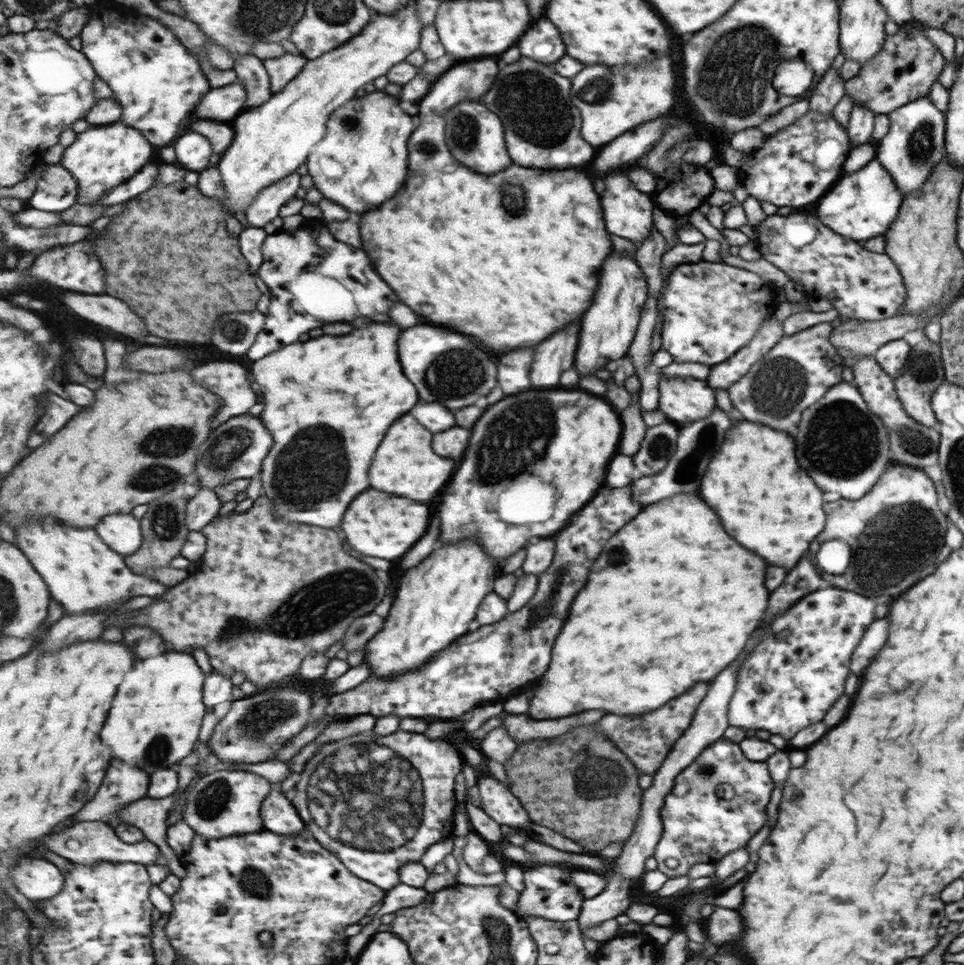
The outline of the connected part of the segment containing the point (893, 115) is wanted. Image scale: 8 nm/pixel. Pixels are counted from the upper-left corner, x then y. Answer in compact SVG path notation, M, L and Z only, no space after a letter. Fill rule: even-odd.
M927 96L909 101L886 116L889 119L889 132L876 145L874 159L880 161L881 168L892 176L902 196L912 195L929 178L939 160L946 154L944 132L947 123Z

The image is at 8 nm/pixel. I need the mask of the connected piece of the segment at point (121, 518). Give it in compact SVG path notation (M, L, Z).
M133 514L109 515L95 529L115 552L126 558L134 555L144 541L141 521Z

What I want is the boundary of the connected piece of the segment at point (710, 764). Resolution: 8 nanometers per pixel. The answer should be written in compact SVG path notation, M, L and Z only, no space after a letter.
M719 737L705 747L689 766L679 771L670 792L663 797L659 814L662 834L652 857L667 878L683 876L694 864L718 862L728 852L745 847L749 840L765 824L765 806L773 790L773 782L765 768L765 761L751 761L741 752L739 744Z

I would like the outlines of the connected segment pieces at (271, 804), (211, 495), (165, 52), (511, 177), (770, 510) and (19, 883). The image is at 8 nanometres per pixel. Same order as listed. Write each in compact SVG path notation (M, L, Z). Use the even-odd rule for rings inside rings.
M273 792L269 800L265 800L264 828L277 834L303 834L307 826L301 816L297 816L297 808L285 798L283 792Z
M201 488L187 507L187 526L189 530L202 532L218 514L223 506L222 498L210 488Z
M97 2L91 7L91 19L81 40L82 51L123 106L122 122L141 130L157 148L173 145L185 115L189 116L201 97L213 89L198 58L185 47L172 28L141 14L133 6L116 3L103 6Z
M467 60L459 66L455 63L455 68L450 68L443 73L437 82L433 83L431 90L417 103L419 112L417 118L419 125L416 132L413 132L413 140L409 140L409 180L405 184L405 188L401 188L401 192L397 192L397 196L389 202L383 204L379 210L375 212L367 212L361 218L361 236L363 236L363 248L367 248L369 256L373 256L373 262L377 264L377 272L381 272L381 276L385 276L385 282L399 294L399 298L409 304L419 316L435 322L435 324L443 324L449 326L461 334L469 334L479 338L481 342L485 342L487 346L501 350L501 352L511 352L511 350L521 350L521 348L529 348L529 346L537 346L539 342L543 342L545 338L549 338L553 332L565 328L565 322L571 322L575 318L579 318L583 314L583 310L592 302L593 290L597 286L597 274L589 274L589 272L599 272L601 262L605 256L611 254L611 244L607 240L605 228L603 228L603 220L601 220L601 206L599 206L599 198L591 188L591 182L575 170L543 170L543 168L525 168L525 166L513 166L505 168L499 174L493 176L485 176L485 174L477 174L471 168L463 166L461 162L457 162L445 142L445 118L443 114L449 112L451 108L455 108L457 104L466 101L469 98L479 98L485 96L495 82L497 74L499 74L499 64L493 60Z
M739 420L729 426L723 440L725 442L707 464L707 470L699 484L699 496L705 496L705 500L709 500L709 504L721 512L725 528L733 532L733 540L737 540L737 544L745 544L745 548L757 552L757 556L765 556L769 564L790 569L807 552L811 540L823 530L823 522L827 522L827 514L821 510L821 490L797 466L797 460L793 456L795 444L785 432Z
M41 858L33 862L21 860L10 877L16 889L33 902L49 900L64 889L65 875L55 864Z

